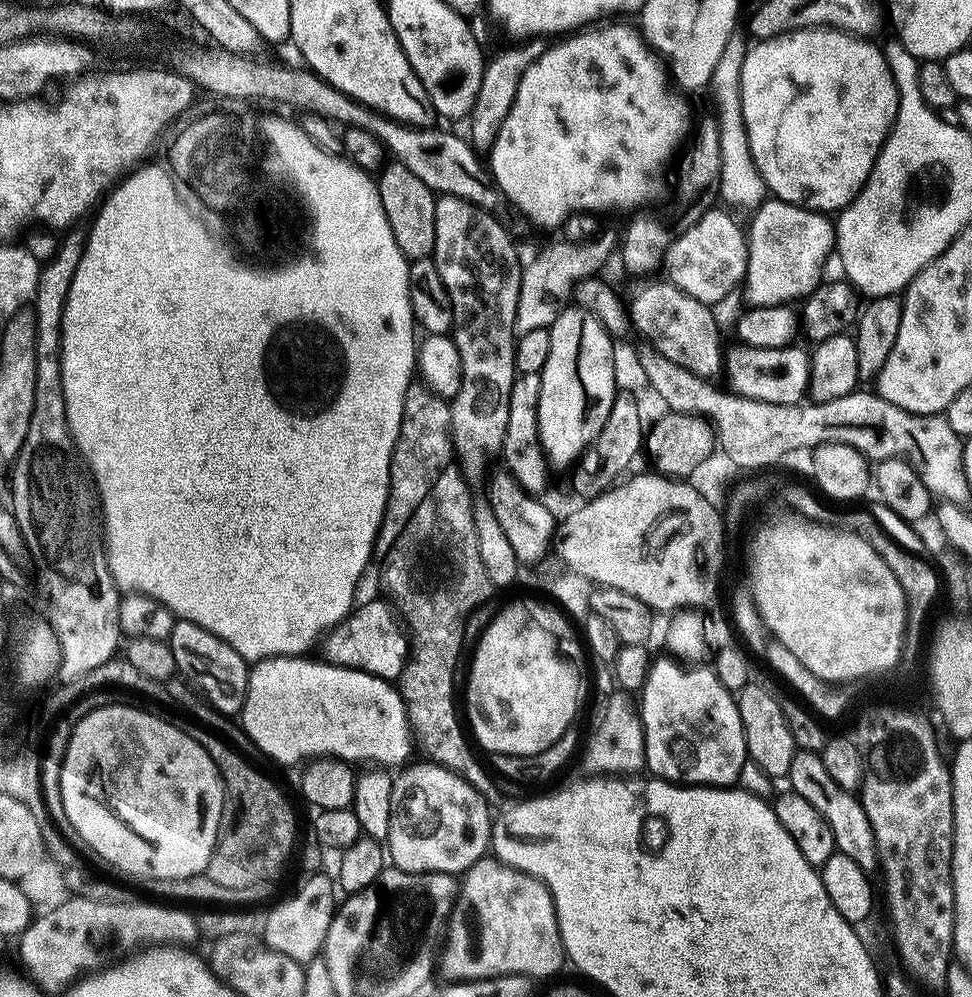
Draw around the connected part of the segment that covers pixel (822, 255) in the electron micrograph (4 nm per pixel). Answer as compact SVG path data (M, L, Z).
M775 198L765 199L759 208L751 213L752 225L747 225L748 269L744 275L742 293L753 308L787 305L788 300L803 301L822 283L824 263L833 255L836 246L836 225L825 213L814 212L811 208L799 208Z

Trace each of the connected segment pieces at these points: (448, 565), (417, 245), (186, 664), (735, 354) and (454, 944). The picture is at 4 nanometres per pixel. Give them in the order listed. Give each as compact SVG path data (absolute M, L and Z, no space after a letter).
M449 466L442 470L442 474L438 474L438 482L430 486L430 494L422 498L418 510L410 514L410 522L402 526L402 534L398 534L396 541L383 553L384 569L380 572L380 580L384 583L383 595L390 601L391 607L398 610L399 619L410 637L410 651L398 677L398 691L404 699L408 727L419 751L421 748L428 755L425 757L429 761L457 772L463 780L470 782L470 786L478 789L489 805L496 806L503 802L504 796L500 793L499 786L488 777L489 769L484 769L476 761L476 756L472 753L473 745L462 727L461 717L460 720L456 717L456 704L452 701L452 671L460 660L460 647L464 644L464 623L467 622L468 615L479 604L486 603L494 593L490 574L486 574L486 566L482 566L482 554L478 554L478 534L472 513L474 496L468 491L470 485L459 467Z
M391 163L381 171L381 174L377 181L377 188L380 192L383 212L390 222L391 233L394 234L395 244L410 262L429 259L434 248L436 194L416 174L406 170L401 164Z
M177 619L172 625L167 642L170 650L174 650L177 673L185 681L195 685L200 692L204 691L208 695L206 697L208 704L219 713L243 713L248 689L249 661L243 660L229 644L222 642L222 638L210 634L210 630L189 620Z
M737 343L737 348L727 349L722 364L728 368L727 387L739 396L762 402L799 404L808 391L808 366L810 356L807 351L789 346L786 348L755 348L749 344Z
M485 858L463 873L458 896L462 904L464 900L465 906L476 919L476 940L463 936L455 926L447 929L446 939L438 956L438 968L439 971L444 971L446 981L489 980L491 976L552 976L566 964L564 943L556 917L556 904L543 880L536 879L528 872L521 872L518 868L511 868L501 860Z

